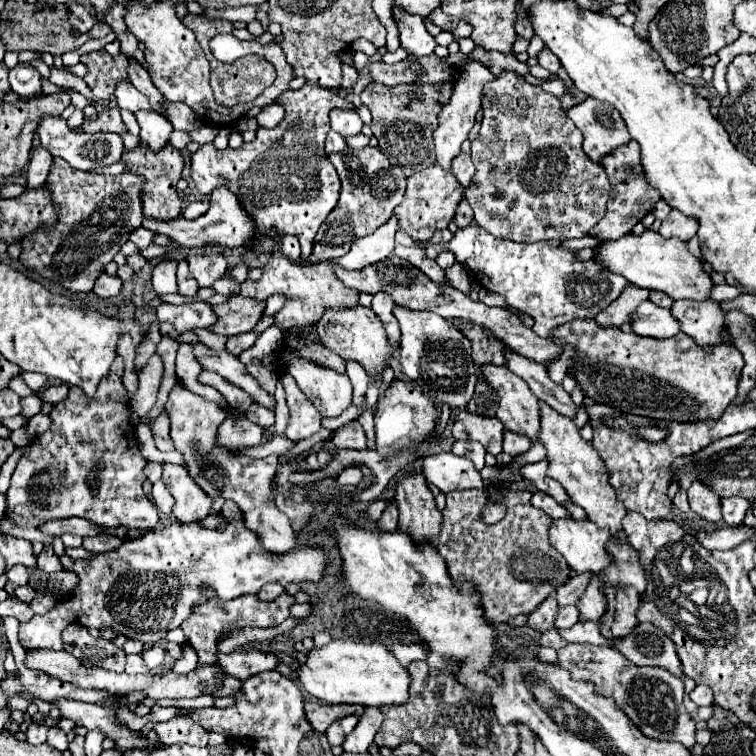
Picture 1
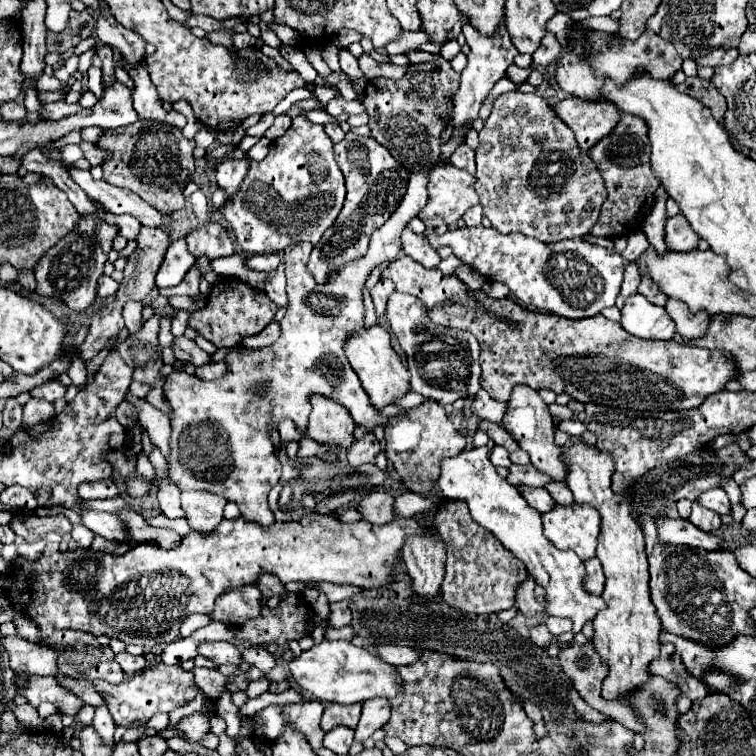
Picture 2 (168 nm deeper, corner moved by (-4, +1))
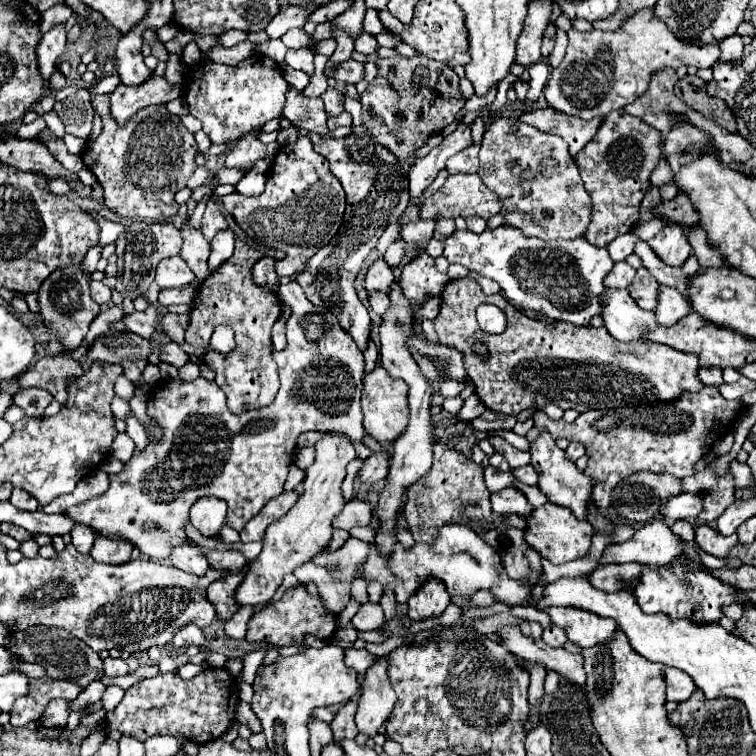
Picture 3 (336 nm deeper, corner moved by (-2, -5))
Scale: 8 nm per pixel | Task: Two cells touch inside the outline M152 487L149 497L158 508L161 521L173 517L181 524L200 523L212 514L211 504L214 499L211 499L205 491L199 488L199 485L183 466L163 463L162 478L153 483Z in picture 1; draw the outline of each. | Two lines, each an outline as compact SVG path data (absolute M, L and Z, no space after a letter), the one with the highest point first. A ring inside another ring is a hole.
M163 463L160 480L167 485L175 499L172 510L174 520L181 524L200 523L212 514L211 504L214 499L199 488L183 466Z
M159 479L159 481L153 483L152 487L149 497L158 508L161 521L171 518L175 499L173 499L173 495L169 492L167 485Z

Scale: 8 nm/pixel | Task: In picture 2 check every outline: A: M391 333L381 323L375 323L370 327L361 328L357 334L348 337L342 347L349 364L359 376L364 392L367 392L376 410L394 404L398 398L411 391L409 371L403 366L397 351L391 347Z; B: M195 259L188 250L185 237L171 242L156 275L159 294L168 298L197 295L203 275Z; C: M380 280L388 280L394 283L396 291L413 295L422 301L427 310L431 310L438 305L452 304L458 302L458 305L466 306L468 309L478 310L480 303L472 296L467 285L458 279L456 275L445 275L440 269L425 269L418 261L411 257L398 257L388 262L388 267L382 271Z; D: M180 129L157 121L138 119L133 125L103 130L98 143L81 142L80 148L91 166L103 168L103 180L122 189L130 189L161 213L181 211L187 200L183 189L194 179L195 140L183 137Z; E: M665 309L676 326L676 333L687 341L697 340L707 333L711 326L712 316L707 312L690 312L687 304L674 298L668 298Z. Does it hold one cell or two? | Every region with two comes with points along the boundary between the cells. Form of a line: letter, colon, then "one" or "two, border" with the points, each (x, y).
A: one
B: two, border (194, 264), (186, 271), (180, 282), (160, 290)
C: one
D: two, border (97, 144), (108, 152), (107, 157), (100, 165)
E: one

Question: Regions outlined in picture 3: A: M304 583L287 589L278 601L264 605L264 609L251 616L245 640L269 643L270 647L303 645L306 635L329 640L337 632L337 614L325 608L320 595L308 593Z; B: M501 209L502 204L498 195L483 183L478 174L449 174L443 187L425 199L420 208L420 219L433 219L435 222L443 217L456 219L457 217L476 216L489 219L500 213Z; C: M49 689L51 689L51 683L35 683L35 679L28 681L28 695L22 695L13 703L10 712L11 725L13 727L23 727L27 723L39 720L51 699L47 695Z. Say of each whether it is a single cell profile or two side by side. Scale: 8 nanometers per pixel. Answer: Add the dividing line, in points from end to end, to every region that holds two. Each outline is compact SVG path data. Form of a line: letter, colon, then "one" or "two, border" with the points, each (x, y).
A: one
B: one
C: one

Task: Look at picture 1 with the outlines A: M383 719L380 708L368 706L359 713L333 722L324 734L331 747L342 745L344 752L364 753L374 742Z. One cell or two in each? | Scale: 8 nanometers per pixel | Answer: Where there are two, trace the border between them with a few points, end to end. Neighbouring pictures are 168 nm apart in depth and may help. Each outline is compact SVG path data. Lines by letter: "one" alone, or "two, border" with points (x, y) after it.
A: two, border (359, 713), (356, 724), (345, 736), (342, 744)

